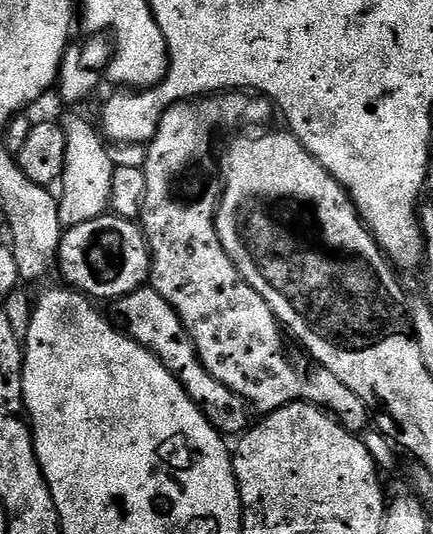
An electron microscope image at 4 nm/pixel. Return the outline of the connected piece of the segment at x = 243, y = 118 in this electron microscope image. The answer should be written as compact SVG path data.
M219 93L214 97L203 97L198 101L184 101L182 103L174 103L172 107L168 107L167 112L159 118L159 128L157 133L146 144L147 160L141 163L143 172L145 173L145 201L143 202L143 213L141 216L141 226L143 234L147 236L147 247L151 251L151 277L150 286L155 288L157 293L161 293L161 297L165 297L165 301L169 301L169 305L173 305L173 309L177 313L177 317L181 317L181 321L185 325L185 329L189 333L189 337L193 337L193 343L197 349L197 353L201 357L201 365L205 365L205 369L209 369L209 373L213 373L213 377L217 377L217 381L221 381L221 385L229 385L229 389L233 389L233 393L237 393L241 397L245 397L245 401L251 404L256 412L270 413L281 409L282 407L290 407L292 405L310 405L313 407L322 407L324 412L330 413L337 420L340 428L345 431L354 431L363 433L367 423L369 427L369 408L365 405L365 401L361 401L361 397L357 397L357 393L353 393L353 389L345 389L345 385L341 385L338 377L333 377L333 373L329 373L329 369L318 365L312 366L312 371L302 371L299 367L291 364L291 359L287 356L287 351L283 348L284 328L281 326L279 318L273 313L273 309L269 309L269 305L265 301L265 297L261 297L261 293L257 293L257 289L253 289L241 277L241 273L237 269L237 265L233 265L231 258L225 253L225 249L221 245L221 241L215 232L215 213L217 210L216 200L207 196L207 183L203 180L203 175L199 172L199 166L203 163L203 158L211 151L211 134L218 127L243 127L239 129L255 129L258 123L267 123L271 119L271 111L273 112L273 104L265 95L258 93Z

